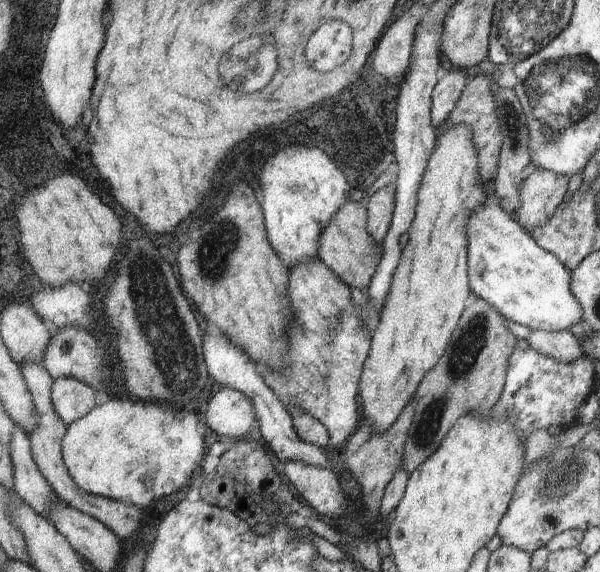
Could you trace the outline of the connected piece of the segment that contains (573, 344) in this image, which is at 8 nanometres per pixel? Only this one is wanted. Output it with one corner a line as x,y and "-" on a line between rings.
529,331
526,341
536,352
564,363
573,362
583,354
579,340
570,331

